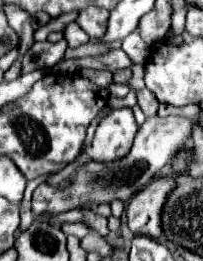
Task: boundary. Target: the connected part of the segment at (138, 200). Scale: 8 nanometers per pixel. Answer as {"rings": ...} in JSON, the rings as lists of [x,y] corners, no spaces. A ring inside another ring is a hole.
{"rings":[[[172,179],[150,181],[140,193],[136,193],[130,199],[130,205],[126,209],[126,219],[128,219],[128,229],[134,235],[162,235],[160,213],[172,185],[174,185]]]}

